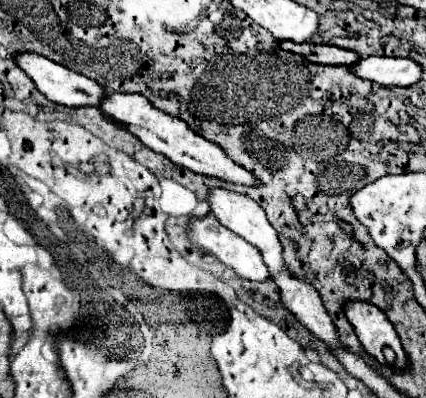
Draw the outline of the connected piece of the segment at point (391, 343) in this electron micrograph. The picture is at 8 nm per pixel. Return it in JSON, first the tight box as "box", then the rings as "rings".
{"box":[344,300,408,368],"rings":[[[348,300],[344,304],[344,314],[348,322],[354,326],[358,340],[362,342],[364,350],[370,356],[374,356],[378,362],[384,364],[382,350],[388,346],[396,352],[396,364],[394,364],[396,368],[404,368],[404,364],[408,364],[400,338],[392,322],[384,316],[380,308],[376,308],[370,302],[362,302],[362,300]]]}

